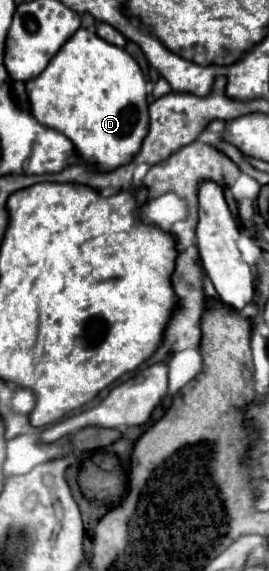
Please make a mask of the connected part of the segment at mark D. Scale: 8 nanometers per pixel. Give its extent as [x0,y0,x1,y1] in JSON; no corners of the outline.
[26,28,148,168]

